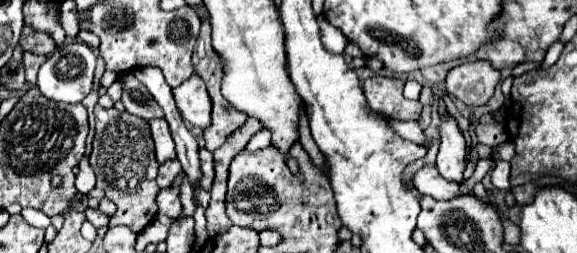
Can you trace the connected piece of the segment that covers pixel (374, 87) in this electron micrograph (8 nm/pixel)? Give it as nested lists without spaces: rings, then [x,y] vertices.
[[[369,77],[363,81],[363,91],[369,105],[399,121],[417,121],[423,105],[403,97],[403,81],[389,77]]]

